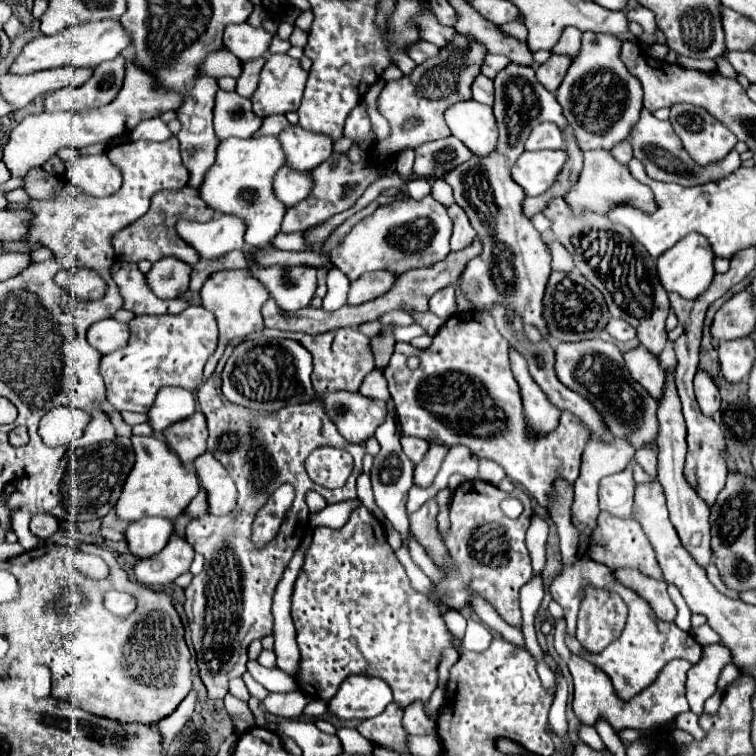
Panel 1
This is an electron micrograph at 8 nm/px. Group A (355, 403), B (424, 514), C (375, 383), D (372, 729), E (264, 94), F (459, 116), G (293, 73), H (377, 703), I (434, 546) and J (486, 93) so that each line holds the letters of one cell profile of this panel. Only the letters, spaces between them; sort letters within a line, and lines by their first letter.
A
B I
C
D
E G
F
H
J

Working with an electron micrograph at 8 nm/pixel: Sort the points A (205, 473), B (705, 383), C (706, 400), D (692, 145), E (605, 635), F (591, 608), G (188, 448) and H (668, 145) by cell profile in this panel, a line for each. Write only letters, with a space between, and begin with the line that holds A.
A
B C
D
E F
G
H

